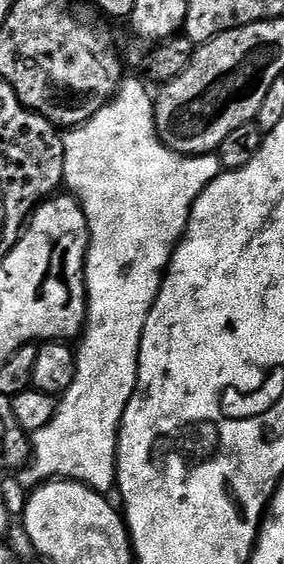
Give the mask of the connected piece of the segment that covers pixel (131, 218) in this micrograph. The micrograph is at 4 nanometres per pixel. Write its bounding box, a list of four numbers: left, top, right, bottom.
[17,77,264,492]

